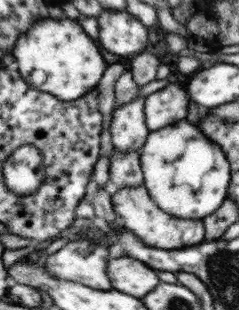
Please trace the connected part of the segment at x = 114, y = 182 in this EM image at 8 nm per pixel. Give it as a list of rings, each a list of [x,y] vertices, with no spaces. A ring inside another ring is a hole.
[[[114,151],[112,153],[112,178],[108,189],[115,194],[128,187],[144,185],[143,166],[139,151]]]

